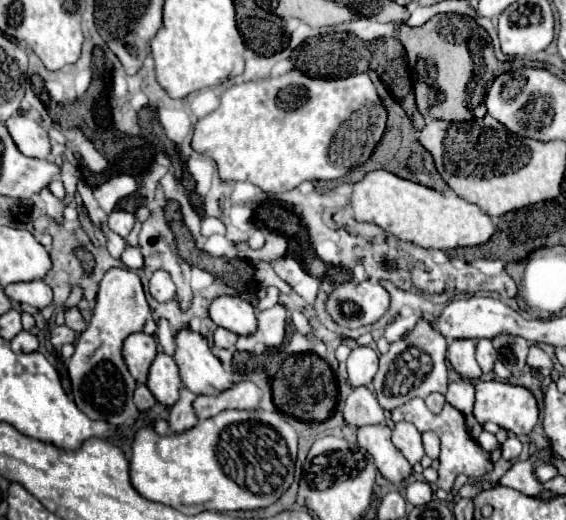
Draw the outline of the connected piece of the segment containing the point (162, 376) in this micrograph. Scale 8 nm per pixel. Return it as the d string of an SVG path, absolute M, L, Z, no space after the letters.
M159 352L155 356L155 360L149 368L147 386L151 388L153 396L165 406L173 406L179 400L179 390L181 390L183 382L179 376L179 368L169 354Z

